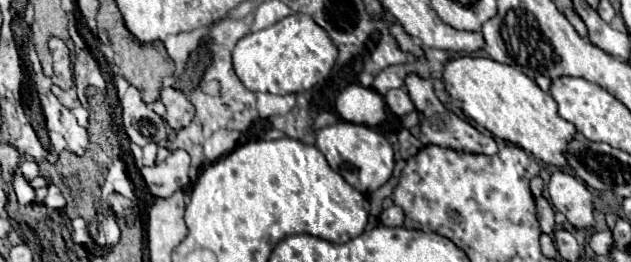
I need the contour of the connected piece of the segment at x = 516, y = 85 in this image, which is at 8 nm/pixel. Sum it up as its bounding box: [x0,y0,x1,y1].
[444,55,578,167]

